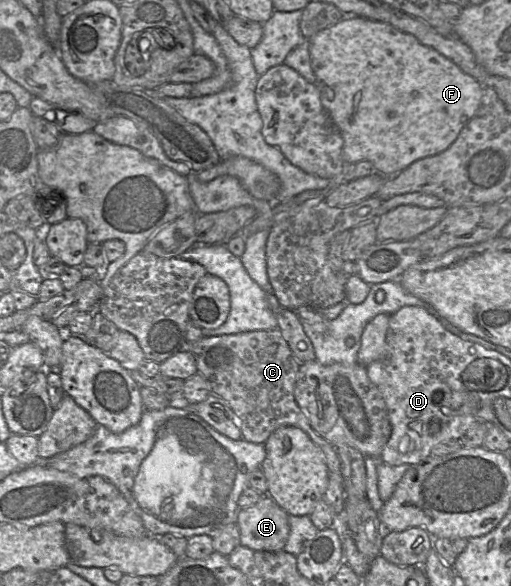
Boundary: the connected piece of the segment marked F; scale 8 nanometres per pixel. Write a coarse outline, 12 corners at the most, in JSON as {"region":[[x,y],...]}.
{"region":[[389,23],[307,41],[346,164],[448,149],[483,86]]}

